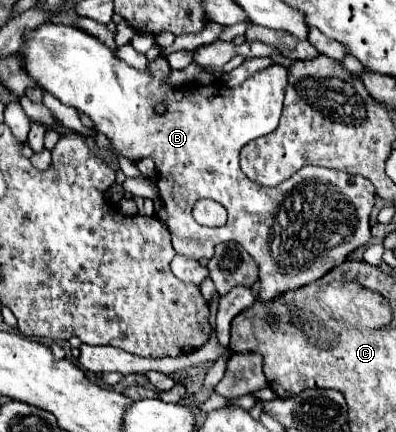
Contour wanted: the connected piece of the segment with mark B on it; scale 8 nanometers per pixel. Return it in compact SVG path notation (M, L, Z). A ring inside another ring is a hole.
M45 23L27 35L21 47L21 57L27 73L39 83L41 89L53 93L61 103L71 105L91 117L95 129L109 139L115 157L121 155L129 161L149 157L155 161L159 197L167 211L167 225L171 229L177 255L199 261L201 257L211 259L215 245L221 241L235 241L243 245L259 267L259 301L269 303L277 295L295 291L321 279L333 267L341 265L349 253L367 245L371 239L369 213L375 197L373 185L365 177L307 167L277 187L263 187L253 183L239 169L239 149L261 135L269 135L279 123L287 77L287 69L283 65L269 65L237 87L229 87L221 81L213 81L209 85L167 85L171 67L163 55L147 63L149 73L141 73L115 57L115 53L103 41L91 37L89 33L77 27L53 23ZM159 103L165 105L165 113L161 115L155 111ZM203 197L209 197L227 209L229 219L223 227L210 228L193 221L191 209L195 201Z

